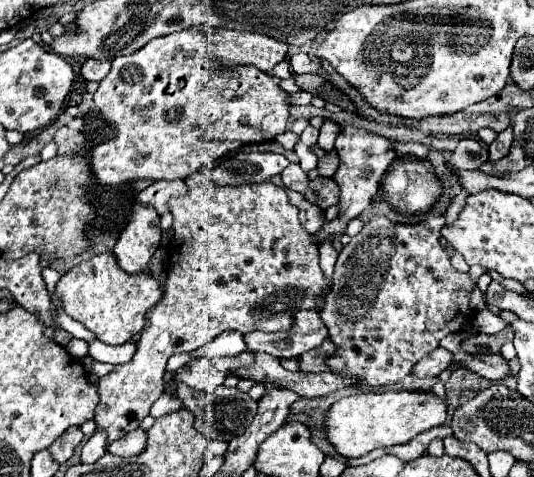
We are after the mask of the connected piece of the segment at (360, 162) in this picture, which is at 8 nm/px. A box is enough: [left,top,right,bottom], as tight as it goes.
[311,126,397,246]

